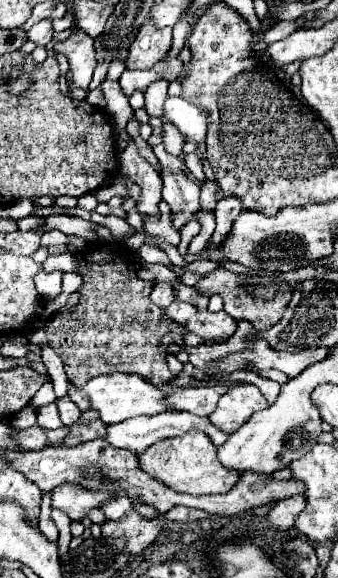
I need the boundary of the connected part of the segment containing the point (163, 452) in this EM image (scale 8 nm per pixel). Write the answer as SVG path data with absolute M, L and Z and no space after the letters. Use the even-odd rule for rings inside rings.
M189 431L183 437L173 437L159 441L157 445L151 445L147 451L139 455L141 469L149 473L151 477L159 479L167 487L189 493L189 495L209 495L209 493L227 493L231 491L241 475L237 475L231 469L225 469L221 461L217 461L217 447L211 443L211 439L203 431Z

